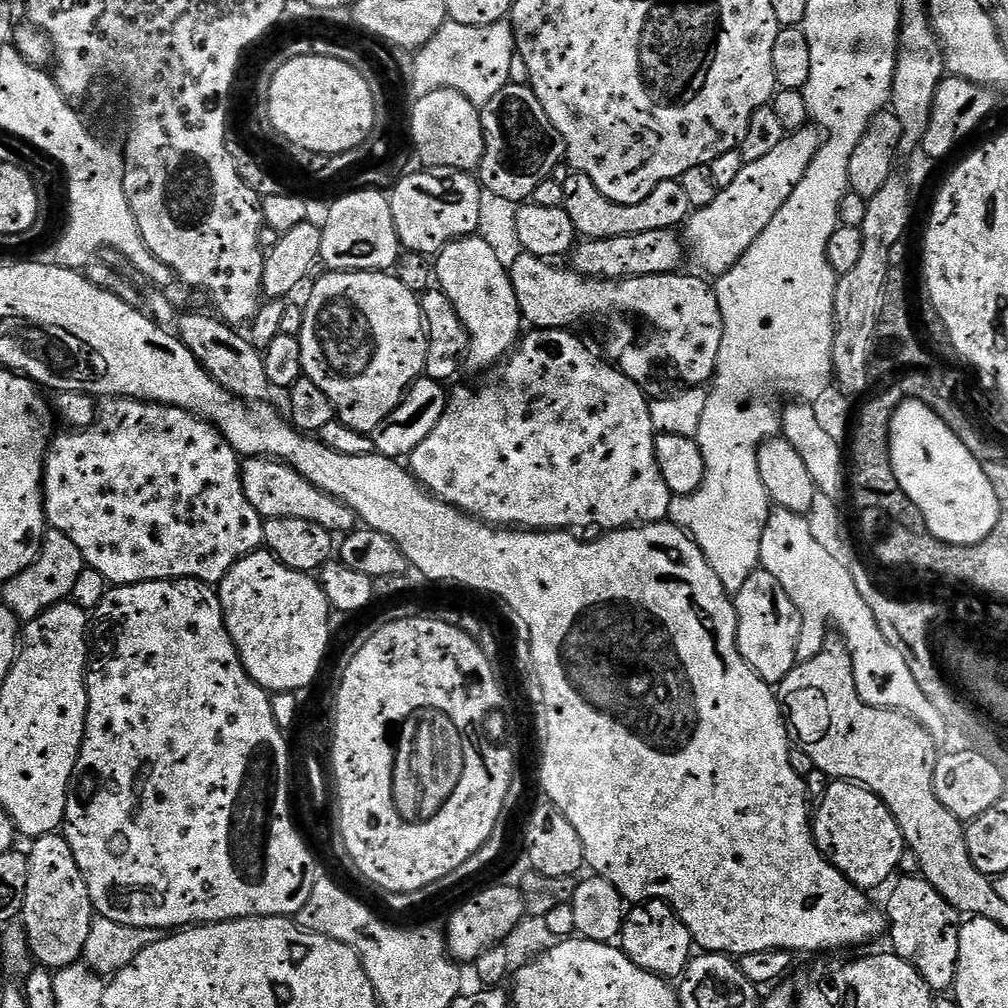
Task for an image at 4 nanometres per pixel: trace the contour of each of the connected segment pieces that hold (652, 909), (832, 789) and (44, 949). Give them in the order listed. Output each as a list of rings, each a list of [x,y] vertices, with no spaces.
[[[645,900],[627,909],[624,924],[620,927],[619,947],[642,970],[653,972],[655,976],[679,978],[684,967],[694,955],[694,945],[690,930],[678,918],[678,914],[663,900]]]
[[[836,780],[824,792],[824,797],[820,800],[820,809],[815,809],[814,819],[811,821],[812,825],[812,837],[816,840],[816,845],[820,848],[820,853],[822,853],[826,859],[829,860],[832,865],[840,871],[848,881],[855,886],[855,888],[862,888],[865,890],[871,890],[871,888],[876,888],[879,884],[887,885],[889,881],[893,879],[892,871],[895,873],[900,866],[900,859],[902,854],[906,851],[906,845],[904,843],[904,836],[900,833],[900,827],[898,822],[890,814],[890,810],[881,802],[880,799],[876,797],[870,789],[865,788],[863,784],[853,784],[847,780]]]
[[[63,834],[38,836],[31,844],[32,849],[26,852],[30,878],[26,878],[22,923],[33,961],[44,969],[59,970],[77,963],[84,955],[84,939],[94,915],[90,890],[86,890],[82,870],[74,862],[74,850]]]

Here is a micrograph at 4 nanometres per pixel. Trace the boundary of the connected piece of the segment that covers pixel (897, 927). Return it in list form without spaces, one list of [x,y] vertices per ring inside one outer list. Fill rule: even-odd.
[[[901,875],[899,879],[891,885],[888,912],[886,908],[886,936],[892,939],[891,951],[910,962],[933,993],[947,993],[955,985],[958,974],[961,913],[950,906],[950,902],[946,902],[946,898],[942,898],[942,894],[938,894],[928,880],[906,875]]]

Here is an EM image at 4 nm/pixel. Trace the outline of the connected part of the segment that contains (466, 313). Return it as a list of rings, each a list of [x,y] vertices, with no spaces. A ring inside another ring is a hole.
[[[481,235],[467,236],[461,240],[450,242],[434,257],[434,280],[439,291],[450,298],[454,310],[462,318],[462,322],[468,331],[468,354],[466,357],[467,367],[480,372],[483,368],[495,369],[515,349],[521,335],[522,317],[518,298],[514,294],[512,277],[509,269],[499,261],[495,253],[496,244],[491,240],[485,240]]]

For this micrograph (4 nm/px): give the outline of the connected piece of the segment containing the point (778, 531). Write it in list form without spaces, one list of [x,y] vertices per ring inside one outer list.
[[[773,507],[768,514],[766,530],[762,530],[760,563],[763,571],[774,574],[782,582],[782,590],[790,594],[794,606],[802,614],[802,638],[798,642],[797,661],[814,658],[826,643],[824,627],[831,622],[848,645],[854,666],[854,682],[862,702],[875,708],[893,708],[895,712],[907,712],[922,725],[933,738],[949,735],[948,724],[938,714],[938,709],[927,699],[926,694],[914,682],[910,666],[906,666],[904,649],[892,644],[878,626],[866,598],[858,594],[850,570],[846,570],[843,559],[822,543],[817,529],[807,524],[799,512]]]

